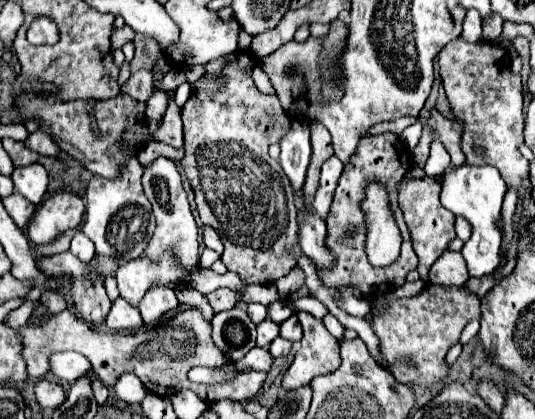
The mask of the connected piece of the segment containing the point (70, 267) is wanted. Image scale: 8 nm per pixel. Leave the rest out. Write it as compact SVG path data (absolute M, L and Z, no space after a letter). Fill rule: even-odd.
M70 251L60 253L60 255L52 255L52 257L42 257L42 259L38 259L36 265L46 277L70 273L74 279L78 279L80 275L84 277L84 269L88 267L86 263L80 263L80 259L76 259Z

